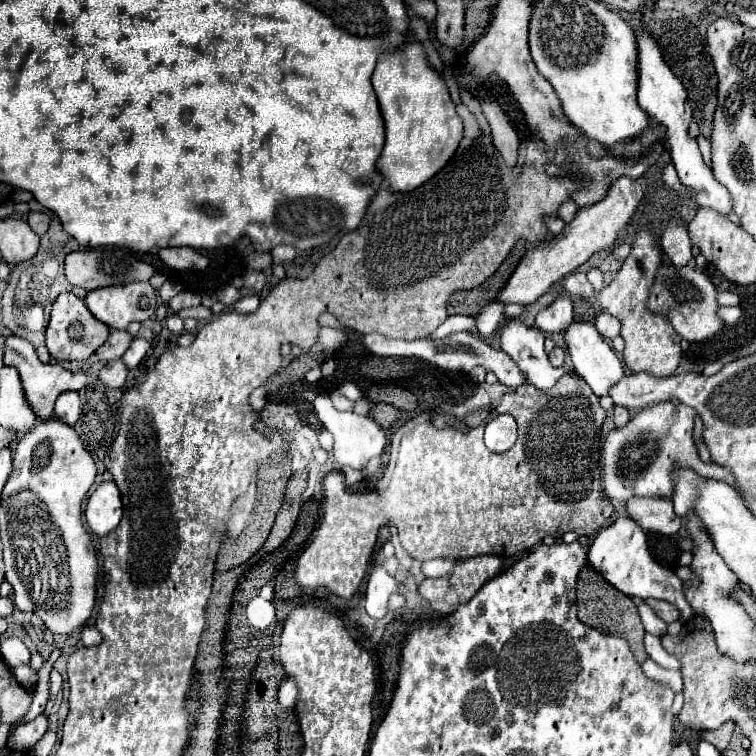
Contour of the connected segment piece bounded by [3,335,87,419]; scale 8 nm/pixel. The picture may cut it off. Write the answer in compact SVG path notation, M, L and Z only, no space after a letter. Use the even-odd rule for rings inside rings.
M9 335L7 337L7 347L5 347L5 359L3 365L13 365L21 377L21 385L25 389L25 399L29 401L29 405L33 405L33 411L37 413L39 419L49 419L53 415L53 405L55 399L63 393L63 391L79 391L87 385L87 375L85 373L71 373L67 369L63 369L61 365L53 365L53 363L41 363L37 359L37 353L33 351L33 345L29 341L23 341L21 337Z

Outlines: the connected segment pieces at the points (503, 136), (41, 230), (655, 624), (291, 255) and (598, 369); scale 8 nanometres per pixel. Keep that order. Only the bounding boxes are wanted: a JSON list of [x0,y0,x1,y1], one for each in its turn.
[[481,103,519,167],[29,213,51,235],[638,602,667,636],[273,245,297,263],[563,321,625,397]]

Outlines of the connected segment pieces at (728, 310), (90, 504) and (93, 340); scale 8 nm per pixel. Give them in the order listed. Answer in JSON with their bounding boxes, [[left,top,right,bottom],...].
[[717,307,741,325],[85,481,123,537],[45,293,109,361]]

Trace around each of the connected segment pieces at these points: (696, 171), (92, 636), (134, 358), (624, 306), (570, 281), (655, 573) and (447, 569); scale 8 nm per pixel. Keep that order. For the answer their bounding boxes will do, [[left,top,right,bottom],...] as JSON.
[[637,29,731,215],[81,625,103,647],[123,337,151,369],[597,231,681,377],[563,273,595,297],[587,517,693,621],[421,559,455,577]]

